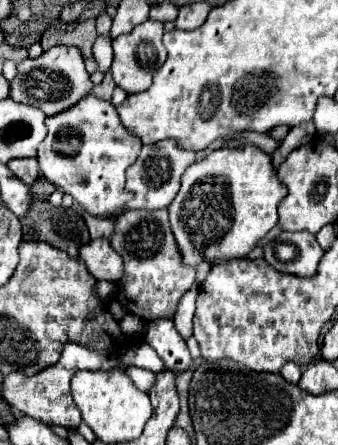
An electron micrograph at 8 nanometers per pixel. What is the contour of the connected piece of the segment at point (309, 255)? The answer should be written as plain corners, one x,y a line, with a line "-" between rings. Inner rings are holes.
280,232
278,236
278,242
286,242
286,244
292,244
296,246
298,254
294,260
290,262
280,262
276,256
274,256
274,248
272,244
264,246
264,260
268,264
272,264
272,268
278,268
280,272
288,272
288,274
296,274
296,276
302,276
302,278
308,278
308,276
314,276
316,268
318,268
318,262
322,258
322,248
316,240
314,234
308,234
308,232

